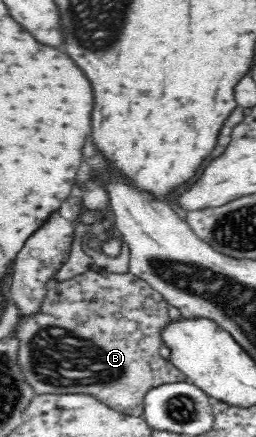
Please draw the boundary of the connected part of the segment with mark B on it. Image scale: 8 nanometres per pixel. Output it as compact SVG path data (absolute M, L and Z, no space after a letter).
M105 269L101 272L88 271L82 275L77 275L68 280L57 282L51 285L47 290L45 301L41 305L41 309L18 323L16 329L16 338L19 342L18 349L18 364L21 367L21 374L27 384L29 384L38 395L43 394L66 394L67 392L75 392L82 394L89 394L95 396L99 401L107 404L107 406L118 410L121 413L139 417L144 409L144 397L147 391L154 387L159 387L164 383L179 383L187 381L185 376L177 367L175 367L170 360L166 360L159 354L159 349L163 345L162 329L171 321L169 314L167 314L168 303L164 297L155 291L145 280L125 273L119 275L117 273L108 273Z

